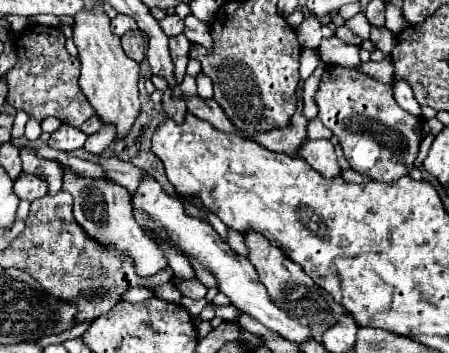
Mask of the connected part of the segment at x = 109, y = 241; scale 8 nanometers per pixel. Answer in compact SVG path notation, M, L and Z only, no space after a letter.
M64 171L64 191L74 197L74 219L82 227L82 231L86 231L86 235L92 235L94 241L106 247L114 247L122 257L130 259L138 277L150 277L170 267L168 259L158 249L158 245L154 247L154 241L144 235L144 231L134 221L130 203L132 199L122 185L116 185L106 179L78 177L70 171Z

